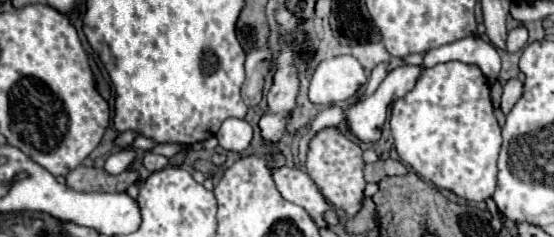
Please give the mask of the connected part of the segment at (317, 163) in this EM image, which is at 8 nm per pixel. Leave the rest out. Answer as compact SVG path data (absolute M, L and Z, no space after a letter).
M326 127L318 131L308 145L308 157L306 157L306 169L320 193L334 203L338 209L342 209L346 215L356 215L362 207L364 199L364 159L362 159L362 147L350 139L340 127Z

